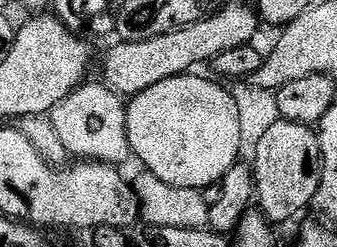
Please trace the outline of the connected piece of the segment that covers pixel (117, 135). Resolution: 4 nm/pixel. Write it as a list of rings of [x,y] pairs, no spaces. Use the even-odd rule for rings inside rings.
[[[86,82],[53,107],[51,118],[55,133],[59,133],[59,141],[63,141],[70,156],[77,155],[73,157],[80,157],[85,161],[121,165],[131,155],[125,116],[127,103],[109,87],[97,83]]]

